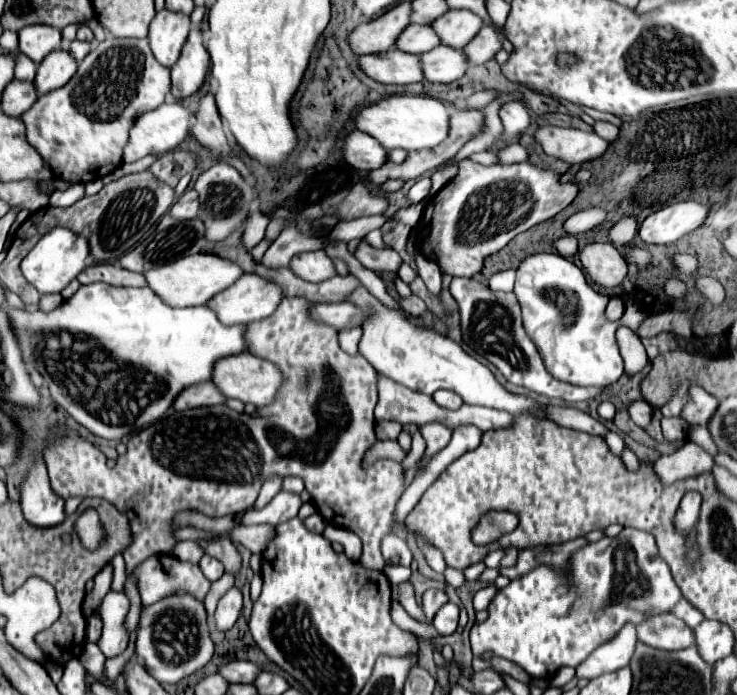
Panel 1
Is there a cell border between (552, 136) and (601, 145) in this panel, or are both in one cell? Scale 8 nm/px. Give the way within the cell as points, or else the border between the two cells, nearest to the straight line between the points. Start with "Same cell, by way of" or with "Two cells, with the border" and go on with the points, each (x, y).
Same cell, by way of (577, 137)

